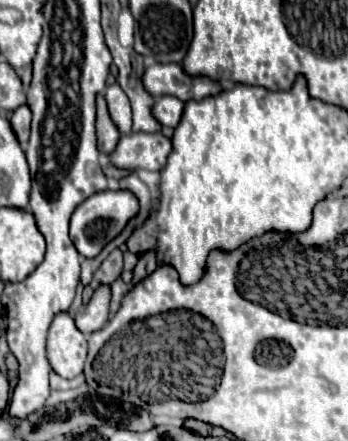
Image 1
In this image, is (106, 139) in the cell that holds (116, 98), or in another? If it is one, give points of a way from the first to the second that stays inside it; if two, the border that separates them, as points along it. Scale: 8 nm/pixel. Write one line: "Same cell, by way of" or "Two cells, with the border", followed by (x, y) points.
Two cells, with the border (104, 92), (104, 97), (106, 98), (106, 103), (108, 106), (108, 111), (111, 120), (113, 120), (115, 126), (119, 129), (119, 132), (122, 135)

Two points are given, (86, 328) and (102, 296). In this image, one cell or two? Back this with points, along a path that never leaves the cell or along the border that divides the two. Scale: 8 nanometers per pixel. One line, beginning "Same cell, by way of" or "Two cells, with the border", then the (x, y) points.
Same cell, by way of (103, 315)

